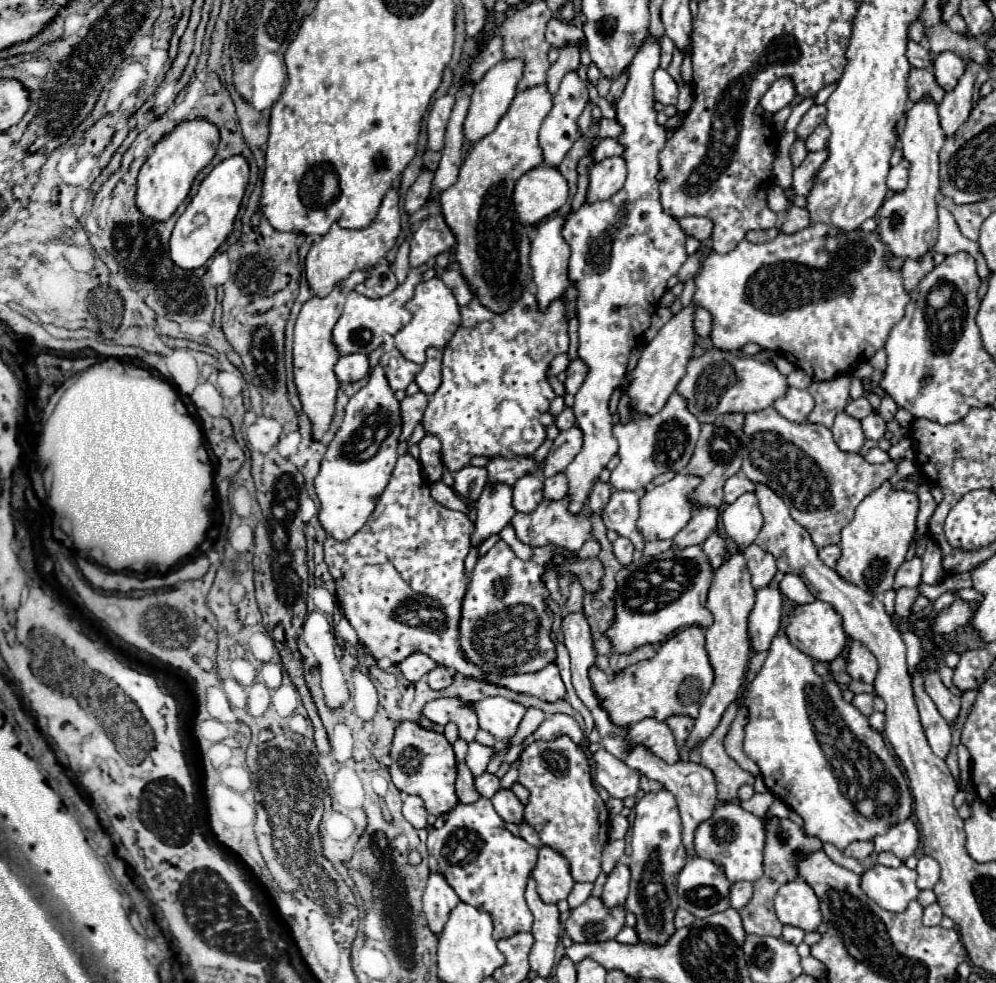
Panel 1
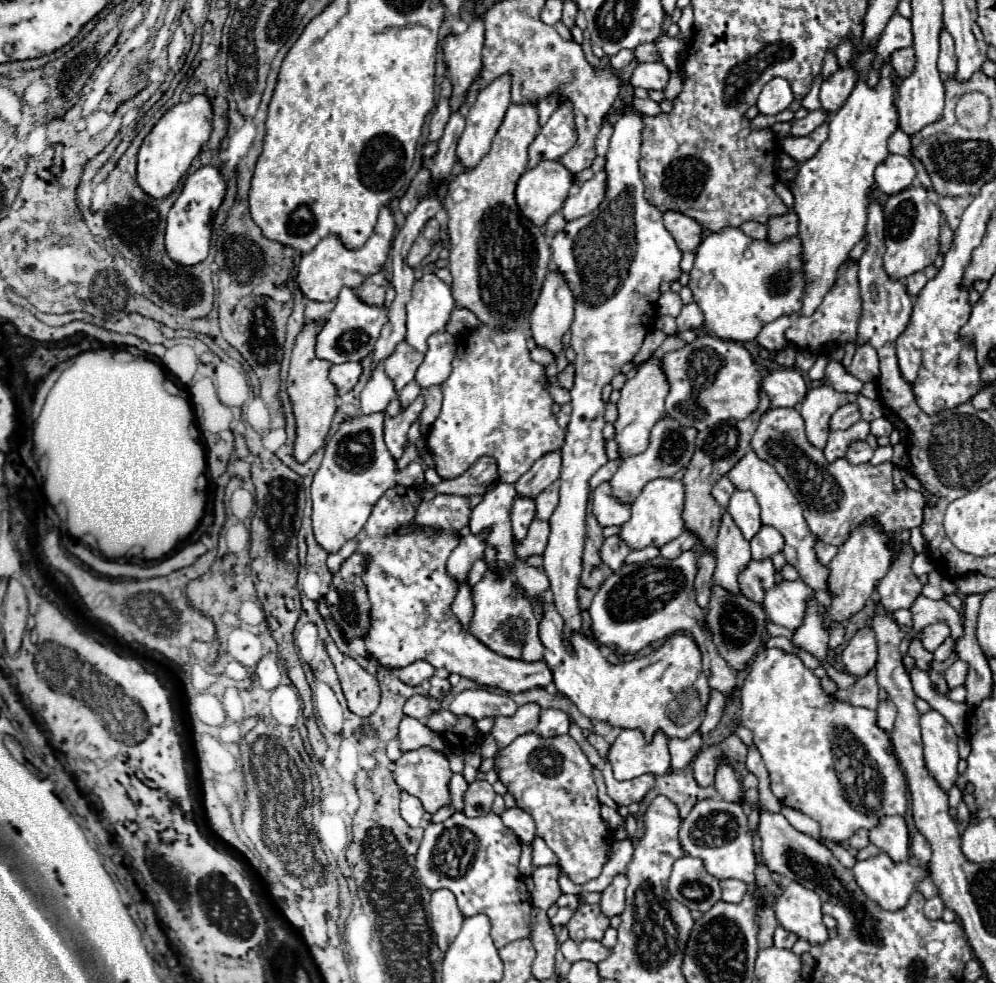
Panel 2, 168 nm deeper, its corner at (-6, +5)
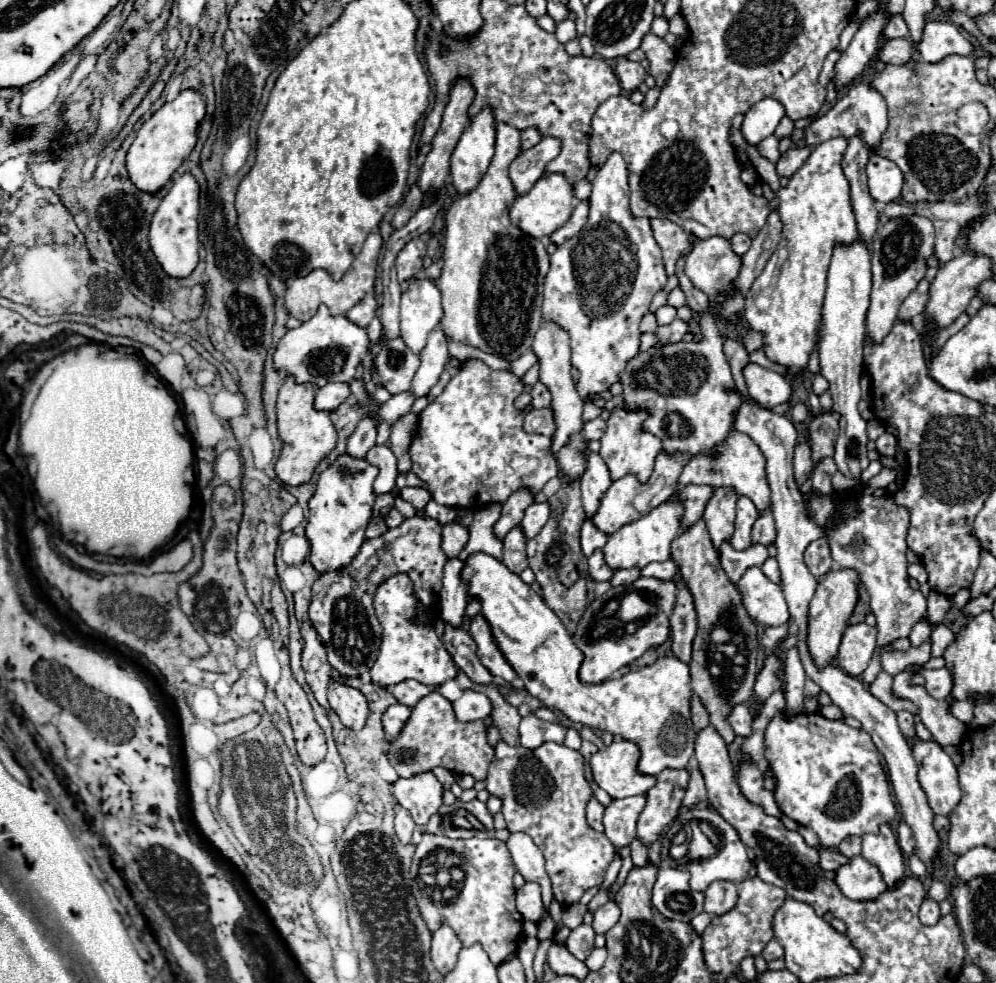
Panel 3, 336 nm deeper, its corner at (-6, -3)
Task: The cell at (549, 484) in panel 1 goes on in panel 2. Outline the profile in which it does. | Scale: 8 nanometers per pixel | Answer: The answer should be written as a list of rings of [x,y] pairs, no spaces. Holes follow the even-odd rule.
[[[558,482],[550,484],[550,488],[546,488],[546,492],[538,494],[534,498],[536,504],[536,518],[538,520],[548,520],[554,512],[554,508],[558,506]]]

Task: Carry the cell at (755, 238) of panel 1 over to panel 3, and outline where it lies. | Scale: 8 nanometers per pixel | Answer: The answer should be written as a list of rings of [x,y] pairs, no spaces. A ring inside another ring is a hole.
[[[734,234],[732,238],[730,238],[730,242],[732,242],[732,248],[734,248],[734,252],[736,254],[746,254],[748,252],[748,248],[750,248],[750,244],[752,244],[752,240],[750,240],[750,236],[746,236],[746,234]]]

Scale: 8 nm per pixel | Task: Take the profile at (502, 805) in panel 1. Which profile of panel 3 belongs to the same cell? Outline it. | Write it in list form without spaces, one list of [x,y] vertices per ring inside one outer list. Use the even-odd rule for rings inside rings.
[[[512,832],[506,842],[516,870],[524,876],[526,882],[538,882],[542,886],[542,900],[548,906],[552,900],[552,886],[550,878],[544,868],[544,856],[540,848],[526,836],[526,832]]]

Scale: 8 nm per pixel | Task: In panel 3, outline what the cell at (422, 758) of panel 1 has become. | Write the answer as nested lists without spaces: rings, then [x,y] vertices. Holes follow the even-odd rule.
[[[420,772],[418,776],[398,778],[392,788],[400,806],[404,806],[418,826],[428,824],[430,816],[442,806],[442,784],[432,772]]]

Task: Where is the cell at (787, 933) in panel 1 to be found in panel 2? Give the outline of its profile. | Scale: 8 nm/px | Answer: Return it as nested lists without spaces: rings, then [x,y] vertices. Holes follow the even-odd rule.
[[[776,928],[776,932],[774,932],[774,946],[776,948],[792,948],[794,946],[794,942],[796,942],[798,938],[792,934],[792,932],[786,932],[784,928]]]

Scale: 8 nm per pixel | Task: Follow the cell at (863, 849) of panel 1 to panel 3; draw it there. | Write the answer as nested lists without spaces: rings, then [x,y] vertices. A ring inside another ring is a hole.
[[[848,836],[840,846],[838,846],[838,852],[848,856],[848,858],[854,858],[858,856],[862,850],[862,838],[860,836]]]

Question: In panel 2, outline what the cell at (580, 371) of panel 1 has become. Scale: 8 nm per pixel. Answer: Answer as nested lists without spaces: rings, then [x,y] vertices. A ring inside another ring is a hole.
[[[568,364],[568,366],[558,374],[558,386],[570,390],[570,384],[572,384],[572,382],[574,382],[574,366]]]

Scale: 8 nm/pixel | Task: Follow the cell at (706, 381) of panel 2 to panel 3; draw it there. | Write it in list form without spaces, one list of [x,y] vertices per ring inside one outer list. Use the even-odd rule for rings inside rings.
[[[680,256],[676,276],[686,294],[686,304],[702,320],[702,340],[678,342],[662,350],[654,346],[648,352],[640,352],[628,362],[620,382],[624,386],[624,406],[630,410],[640,408],[650,412],[644,428],[662,440],[666,452],[684,450],[690,456],[696,456],[726,440],[734,428],[734,412],[742,406],[742,398],[736,392],[730,364],[724,354],[724,338],[708,310],[708,298],[704,292],[696,290],[684,274],[684,260],[686,256]]]

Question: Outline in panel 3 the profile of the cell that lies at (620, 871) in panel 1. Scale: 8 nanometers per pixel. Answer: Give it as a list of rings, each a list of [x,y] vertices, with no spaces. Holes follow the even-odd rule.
[[[608,900],[606,904],[602,904],[596,912],[594,912],[594,922],[592,928],[596,934],[606,934],[616,922],[618,922],[618,904],[614,900]]]

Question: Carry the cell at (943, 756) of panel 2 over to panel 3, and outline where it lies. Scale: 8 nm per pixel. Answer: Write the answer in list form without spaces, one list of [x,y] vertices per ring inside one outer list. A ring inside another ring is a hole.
[[[916,740],[914,758],[920,766],[918,780],[934,814],[950,814],[960,800],[958,770],[936,740]]]

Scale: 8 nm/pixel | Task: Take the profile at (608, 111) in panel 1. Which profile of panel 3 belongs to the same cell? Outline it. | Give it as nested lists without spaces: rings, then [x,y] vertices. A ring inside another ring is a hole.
[[[566,18],[566,20],[562,20],[562,22],[556,22],[556,36],[558,36],[558,40],[562,40],[564,44],[566,44],[568,40],[576,38],[576,26],[574,26],[574,22],[572,22],[570,18]]]

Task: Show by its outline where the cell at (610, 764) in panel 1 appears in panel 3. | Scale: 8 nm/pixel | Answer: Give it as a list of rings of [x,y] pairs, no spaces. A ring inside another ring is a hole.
[[[630,796],[622,800],[612,800],[604,814],[604,834],[610,838],[610,842],[618,848],[632,842],[636,834],[638,816],[642,814],[642,808],[646,806],[646,796]]]

